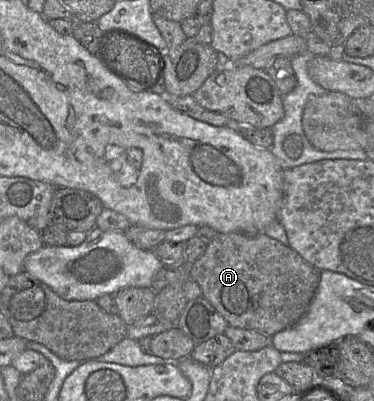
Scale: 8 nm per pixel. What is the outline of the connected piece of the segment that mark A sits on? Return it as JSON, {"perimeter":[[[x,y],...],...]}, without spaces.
{"perimeter":[[[218,233],[208,242],[204,254],[190,265],[190,278],[201,288],[209,301],[229,326],[255,330],[272,336],[295,325],[309,310],[315,296],[321,271],[306,262],[288,244],[261,233]]]}

